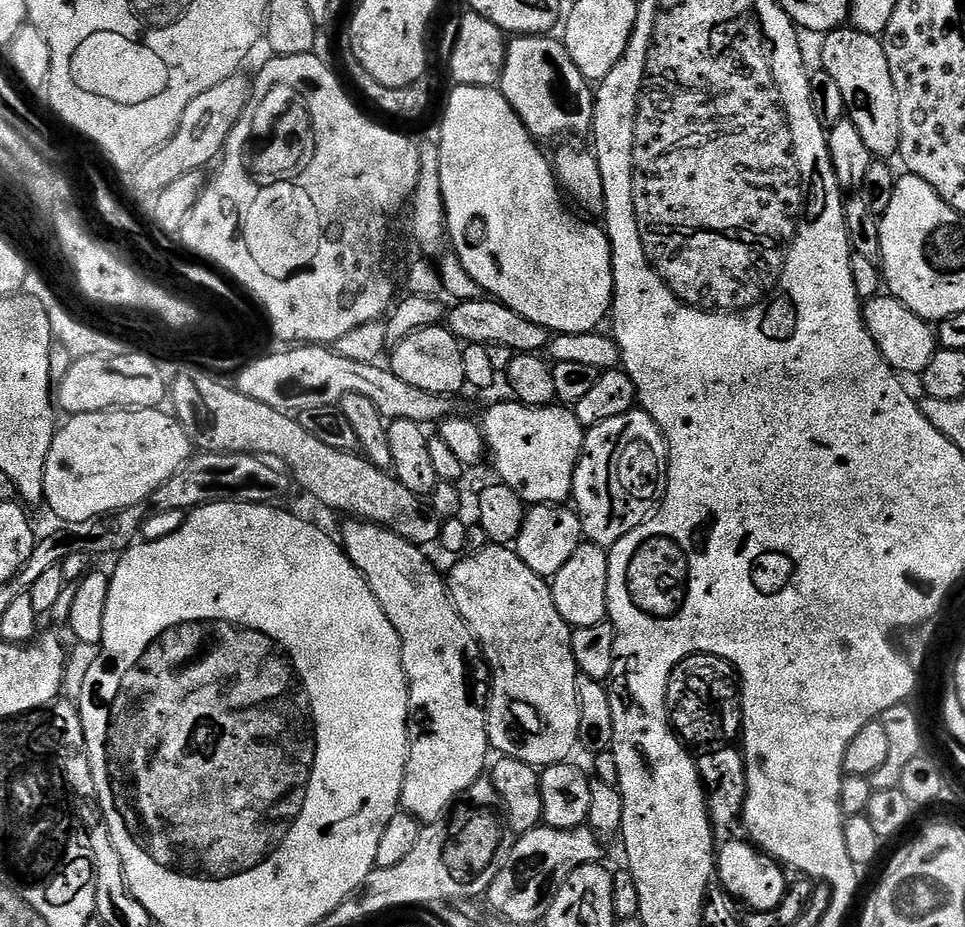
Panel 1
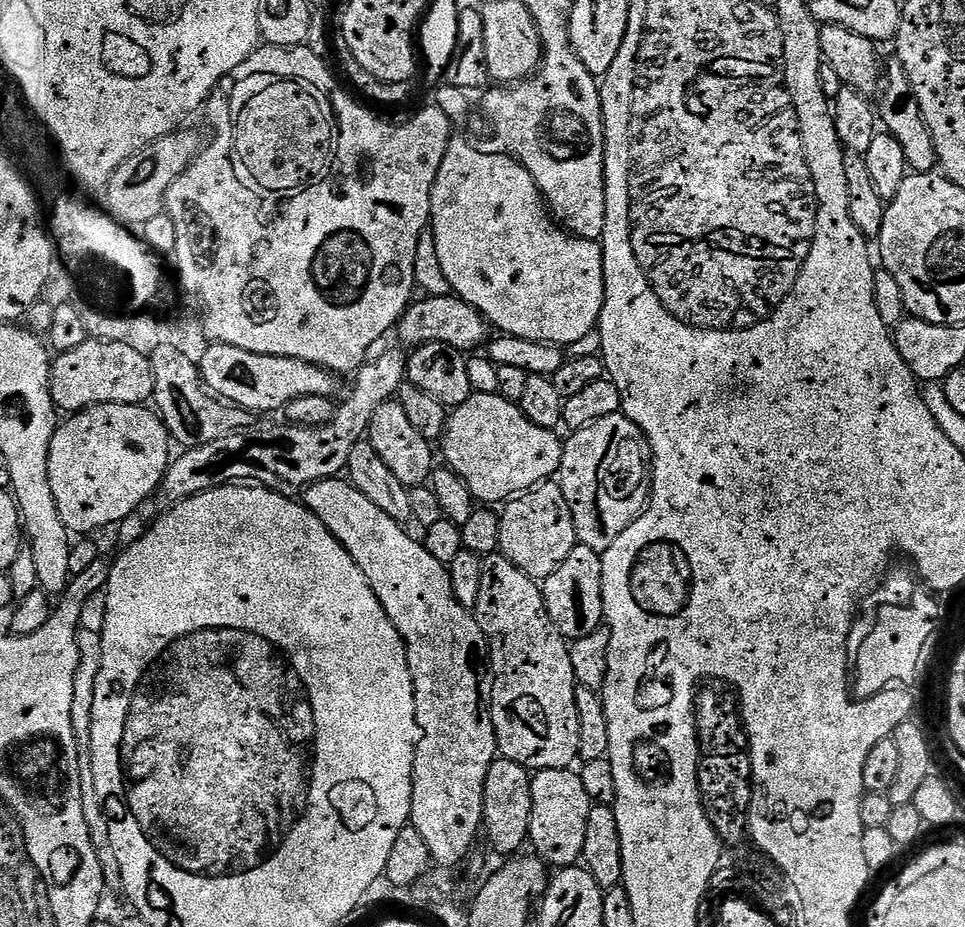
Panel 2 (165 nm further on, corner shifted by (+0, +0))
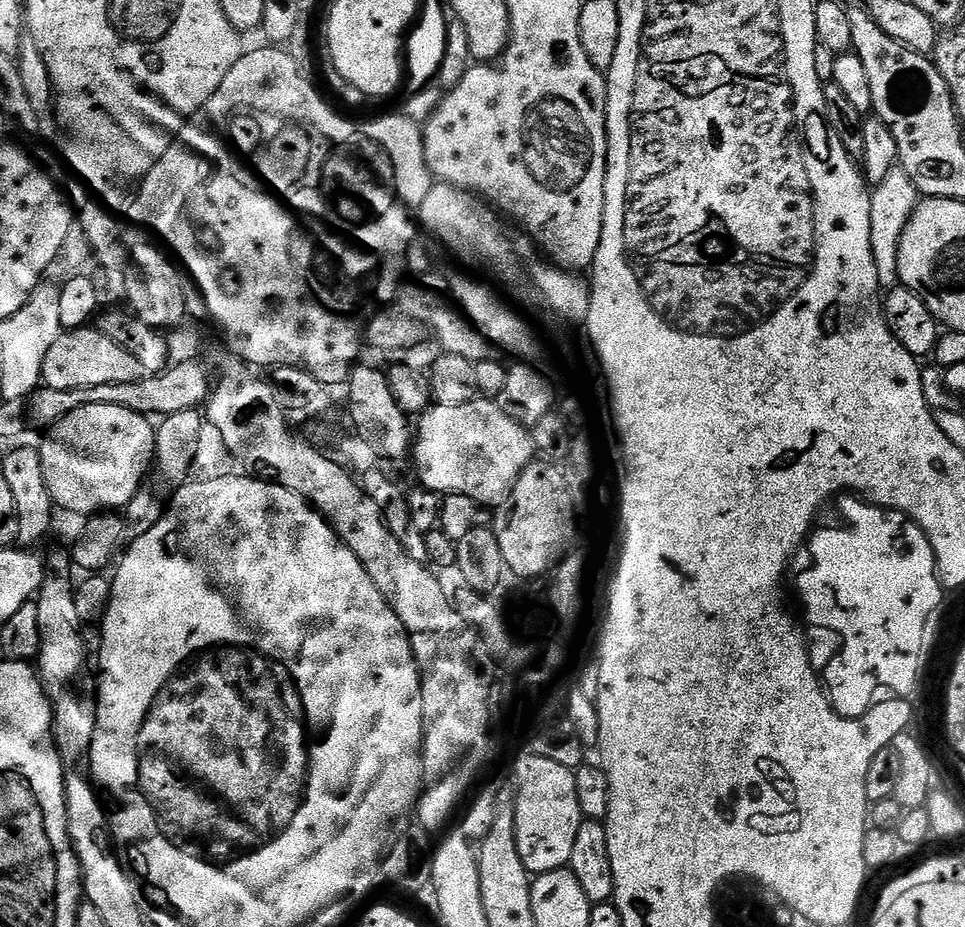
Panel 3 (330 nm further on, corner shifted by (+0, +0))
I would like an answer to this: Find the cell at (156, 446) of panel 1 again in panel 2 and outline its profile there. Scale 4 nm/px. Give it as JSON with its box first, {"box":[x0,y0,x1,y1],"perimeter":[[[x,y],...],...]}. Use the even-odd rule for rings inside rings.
{"box":[48,404,170,534],"perimeter":[[[96,404],[93,408],[85,408],[82,412],[69,415],[68,420],[59,425],[54,434],[54,438],[50,442],[50,450],[48,451],[48,473],[50,474],[50,490],[54,490],[54,502],[58,502],[58,514],[62,518],[62,522],[68,527],[69,533],[84,532],[80,534],[92,534],[88,532],[96,532],[99,528],[108,528],[119,525],[131,511],[135,510],[144,499],[151,497],[153,493],[159,489],[160,481],[164,479],[164,472],[170,463],[170,455],[168,456],[168,444],[170,445],[170,437],[168,430],[164,426],[164,421],[151,407],[141,406],[139,404]]]}

